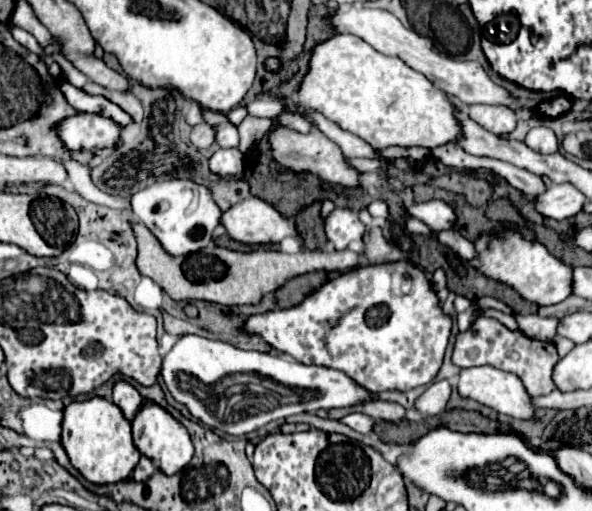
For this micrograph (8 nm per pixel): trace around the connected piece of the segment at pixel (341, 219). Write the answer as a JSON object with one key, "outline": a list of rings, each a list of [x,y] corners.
{"outline":[[[334,209],[326,217],[326,235],[334,249],[346,249],[352,241],[362,241],[366,235],[366,225],[350,209]]]}

